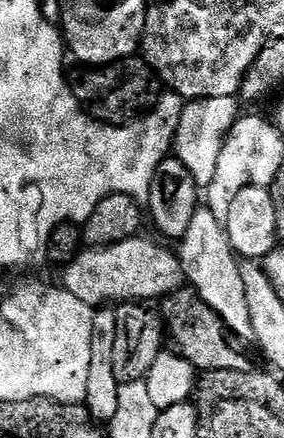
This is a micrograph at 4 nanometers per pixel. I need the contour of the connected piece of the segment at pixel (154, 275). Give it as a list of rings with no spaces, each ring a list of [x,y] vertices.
[[[145,236],[128,238],[114,246],[82,249],[65,268],[65,275],[59,279],[60,285],[71,292],[71,296],[76,296],[78,300],[83,300],[83,304],[94,308],[123,302],[149,304],[182,289],[187,282],[180,257],[174,251],[172,254],[165,246],[148,242]]]

